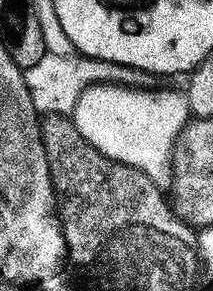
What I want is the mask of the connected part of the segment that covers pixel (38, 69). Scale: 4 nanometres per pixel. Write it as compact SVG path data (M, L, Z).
M45 52L35 66L23 69L27 92L32 105L41 115L71 115L82 90L89 84L105 83L128 88L155 88L160 78L153 72L138 70L136 67L122 66L120 63L106 62L104 59L90 59L79 54L62 56Z

